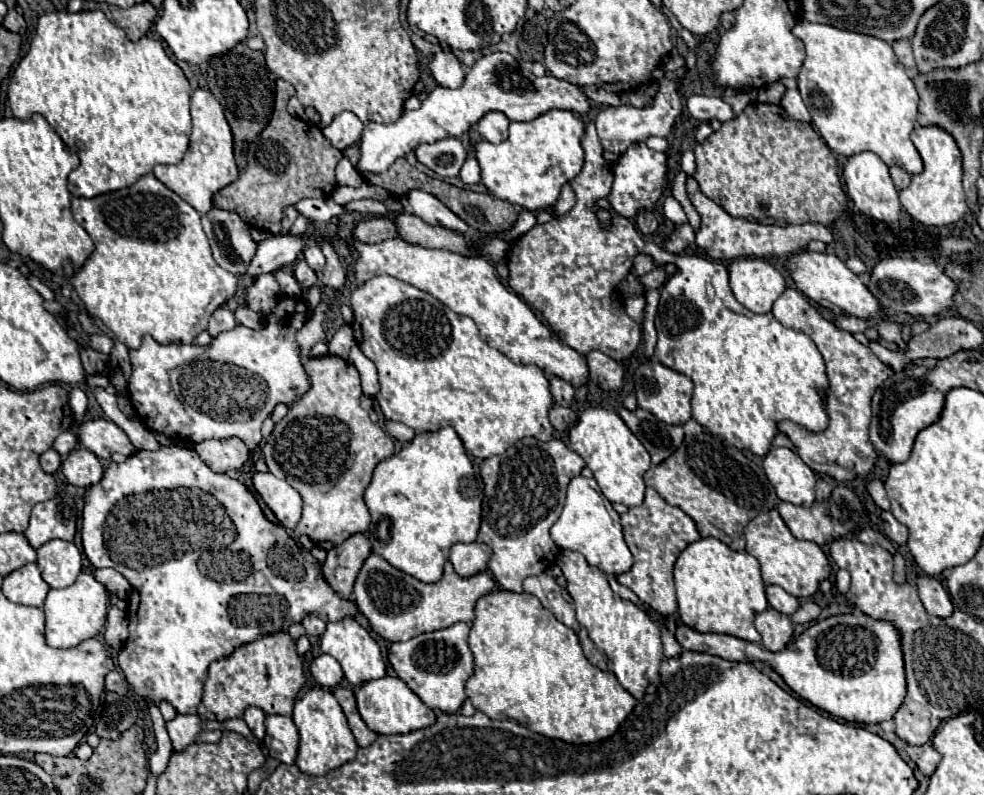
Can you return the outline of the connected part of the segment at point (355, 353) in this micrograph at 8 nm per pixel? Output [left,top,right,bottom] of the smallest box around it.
[349,345,379,399]

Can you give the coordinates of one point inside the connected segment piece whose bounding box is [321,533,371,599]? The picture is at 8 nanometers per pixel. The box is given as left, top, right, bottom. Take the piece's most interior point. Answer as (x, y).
(343, 563)

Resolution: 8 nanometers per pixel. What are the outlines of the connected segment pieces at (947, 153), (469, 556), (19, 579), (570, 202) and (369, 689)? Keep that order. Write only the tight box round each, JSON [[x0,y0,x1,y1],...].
[[899,127,967,227],[449,543,491,579],[3,563,49,607],[553,183,575,215],[355,677,435,735]]

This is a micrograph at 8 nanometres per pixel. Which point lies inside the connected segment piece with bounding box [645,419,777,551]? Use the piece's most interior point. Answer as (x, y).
(721, 488)

